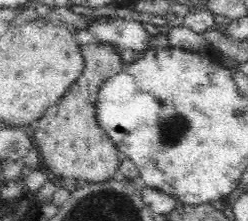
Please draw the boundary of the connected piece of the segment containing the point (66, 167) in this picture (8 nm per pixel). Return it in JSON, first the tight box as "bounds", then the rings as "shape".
{"bounds":[33,44,125,183],"shape":[[[89,44],[80,48],[85,58],[83,74],[67,88],[63,98],[57,104],[51,105],[37,121],[38,129],[33,142],[41,153],[42,166],[63,177],[66,182],[74,179],[87,180],[89,183],[105,182],[119,176],[122,156],[96,120],[96,102],[104,80],[119,74],[125,64],[121,54],[111,45]]]}

